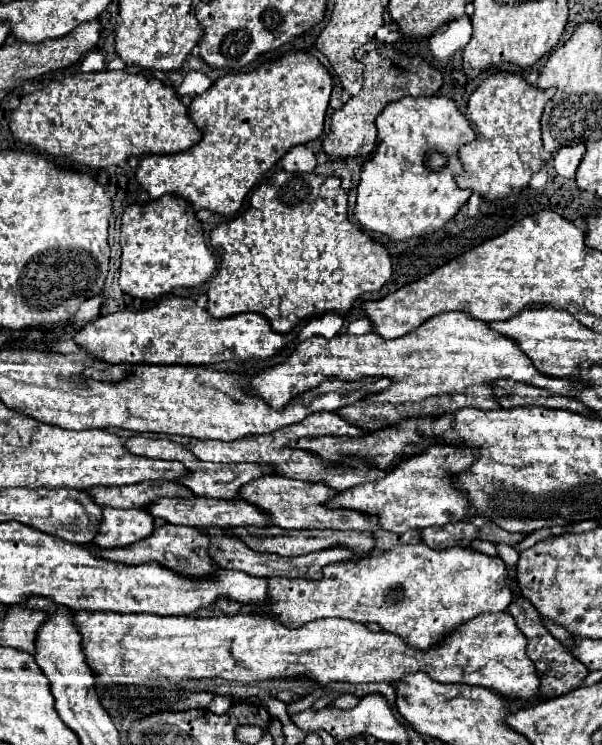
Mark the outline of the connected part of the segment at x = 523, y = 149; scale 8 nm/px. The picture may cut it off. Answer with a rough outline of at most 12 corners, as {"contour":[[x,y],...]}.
{"contour":[[513,72],[469,98],[457,186],[487,200],[543,166],[553,88]]}

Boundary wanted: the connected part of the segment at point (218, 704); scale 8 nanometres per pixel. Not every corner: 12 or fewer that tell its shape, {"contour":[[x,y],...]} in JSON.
{"contour":[[215,696],[209,704],[213,714],[225,714],[231,706],[231,698]]}

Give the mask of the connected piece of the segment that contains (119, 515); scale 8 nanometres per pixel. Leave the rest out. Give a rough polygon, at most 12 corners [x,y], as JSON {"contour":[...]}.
{"contour":[[105,508],[99,548],[129,546],[153,532],[147,510]]}

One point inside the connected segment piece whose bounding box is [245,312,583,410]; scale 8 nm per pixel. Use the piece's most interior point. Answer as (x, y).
(450, 352)

